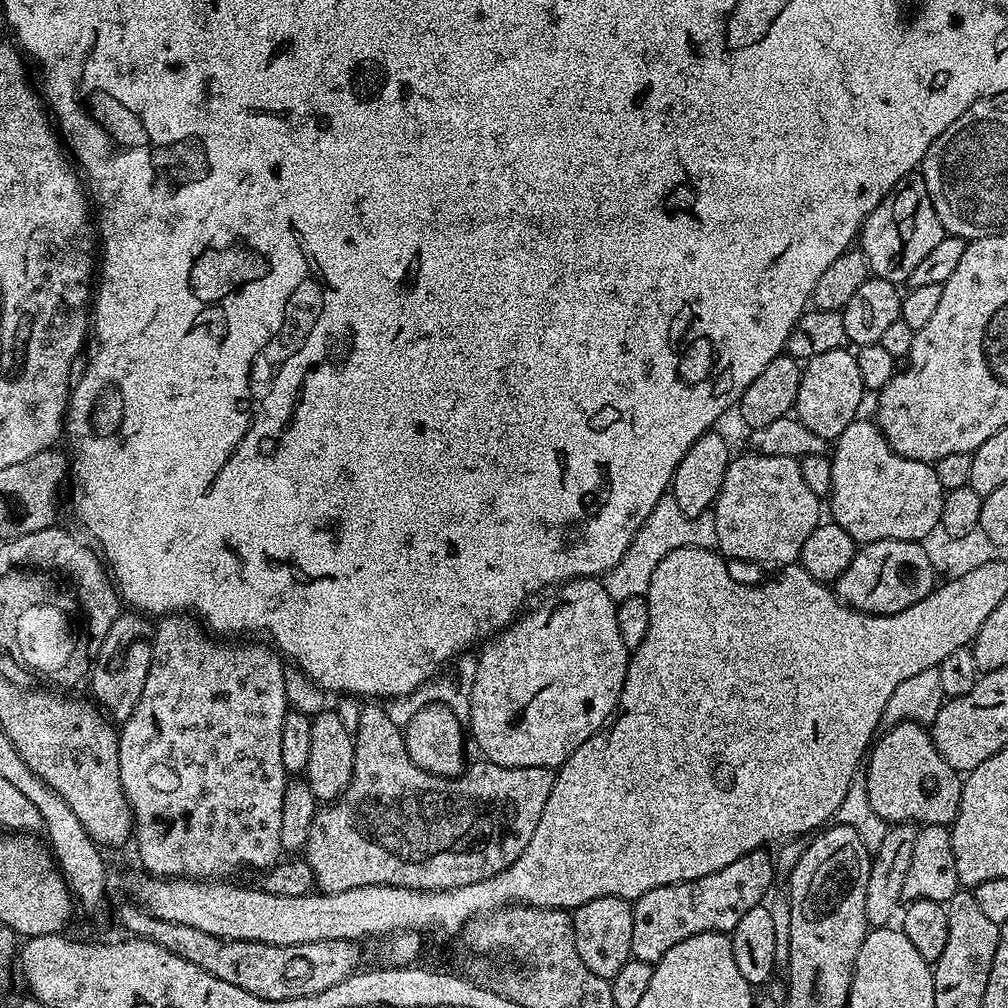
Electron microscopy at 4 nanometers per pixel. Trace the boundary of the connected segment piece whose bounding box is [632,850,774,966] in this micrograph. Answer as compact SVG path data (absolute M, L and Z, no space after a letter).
M764 850L751 852L738 858L738 862L730 862L730 866L722 866L722 870L714 874L706 874L706 878L658 886L639 896L632 904L633 957L655 966L662 958L662 954L670 950L670 946L678 946L678 942L694 934L707 932L731 934L738 926L738 922L742 922L745 914L761 907L769 895L768 887L772 884L774 860L766 853Z

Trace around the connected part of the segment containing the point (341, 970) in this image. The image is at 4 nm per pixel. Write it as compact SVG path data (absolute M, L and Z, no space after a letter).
M129 904L118 908L118 924L120 920L121 926L128 931L125 933L153 940L158 946L186 958L186 962L202 966L202 970L214 974L214 978L222 978L222 982L242 986L242 990L258 998L289 1000L322 994L322 990L338 986L338 982L353 975L358 968L356 963L360 960L360 952L356 948L359 947L351 940L302 942L294 946L274 946L249 940L222 941L202 930L194 930L194 926L182 926L178 922L166 922L156 916L149 916L139 907Z

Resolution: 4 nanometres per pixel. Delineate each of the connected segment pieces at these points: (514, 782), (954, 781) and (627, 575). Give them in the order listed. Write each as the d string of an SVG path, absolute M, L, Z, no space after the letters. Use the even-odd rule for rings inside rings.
M368 702L360 709L354 739L354 774L350 786L338 800L321 807L312 819L308 841L302 853L312 868L315 887L321 893L341 892L358 886L389 884L441 892L447 888L482 882L514 863L526 850L546 798L554 790L556 772L550 768L507 768L497 764L469 763L466 771L452 779L420 769L411 761L401 729L392 728L387 707Z
M906 720L881 731L867 753L862 777L870 806L874 813L889 825L911 822L917 826L948 826L956 819L962 787L961 773L955 772L946 762L946 758L936 752L932 746L931 731L923 723ZM900 748L909 748L916 752L909 758L901 776Z
M665 494L658 502L658 506L654 506L650 518L646 518L644 525L632 537L630 546L626 550L626 554L622 554L618 566L614 566L604 573L602 583L606 594L610 594L610 598L617 602L626 598L647 597L650 578L654 574L654 570L658 570L658 562L662 562L662 558L666 558L666 554L679 548L715 549L714 518L711 511L706 511L701 516L682 514L682 510L678 510L678 502L674 502L671 494Z

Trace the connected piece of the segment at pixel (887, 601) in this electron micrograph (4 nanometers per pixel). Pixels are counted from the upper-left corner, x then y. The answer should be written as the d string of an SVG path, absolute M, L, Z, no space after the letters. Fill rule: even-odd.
M875 540L873 544L865 544L857 551L854 562L850 562L850 566L846 566L844 573L834 582L834 591L849 608L856 608L860 612L870 612L873 616L881 616L882 614L898 614L914 606L914 602L926 598L926 594L932 592L937 580L936 572L931 568L920 542Z

